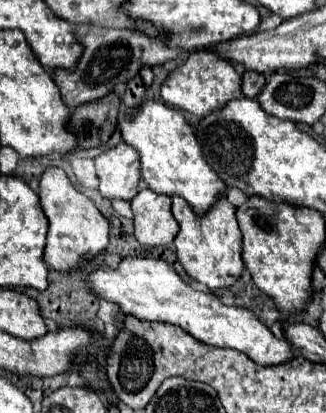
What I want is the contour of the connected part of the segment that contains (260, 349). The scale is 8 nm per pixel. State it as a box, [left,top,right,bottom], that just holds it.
[90,258,296,366]

